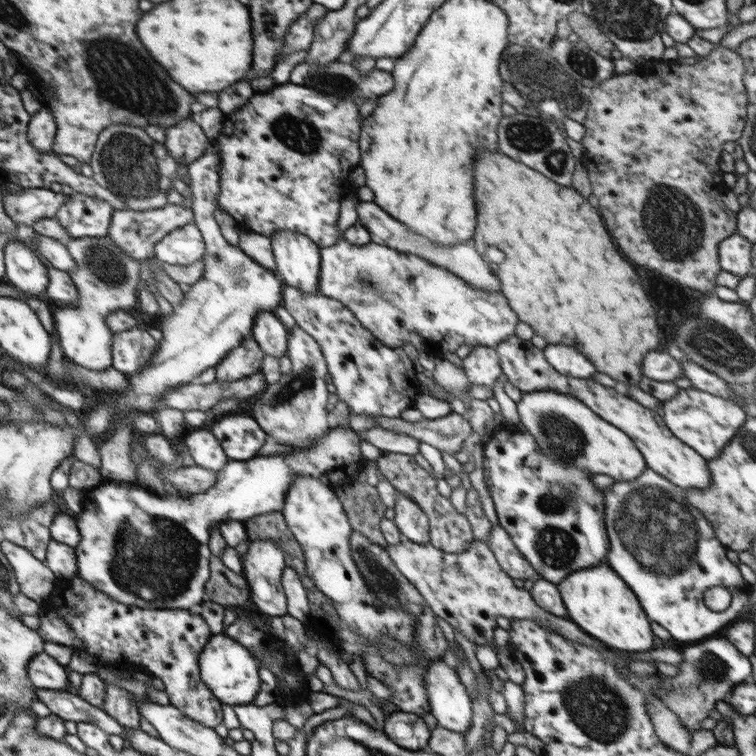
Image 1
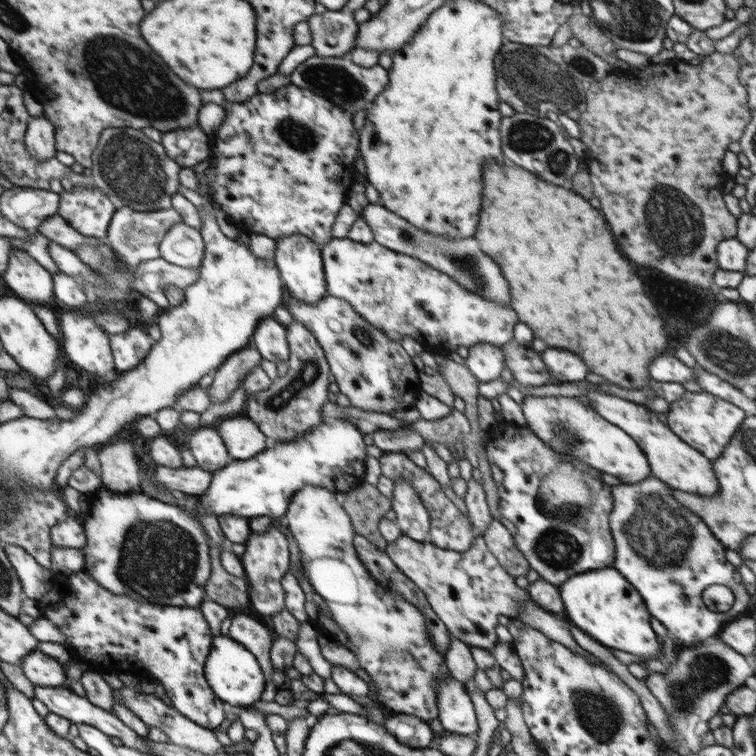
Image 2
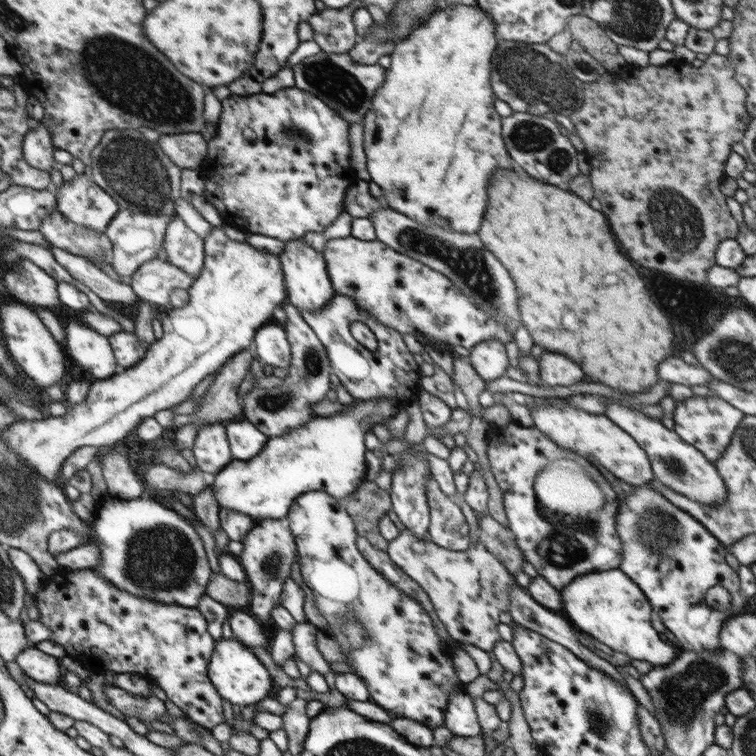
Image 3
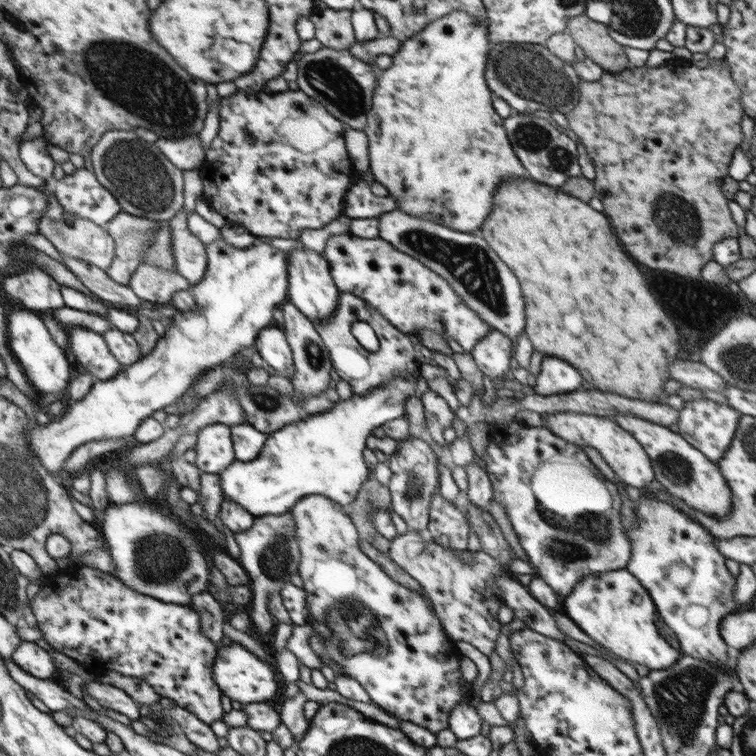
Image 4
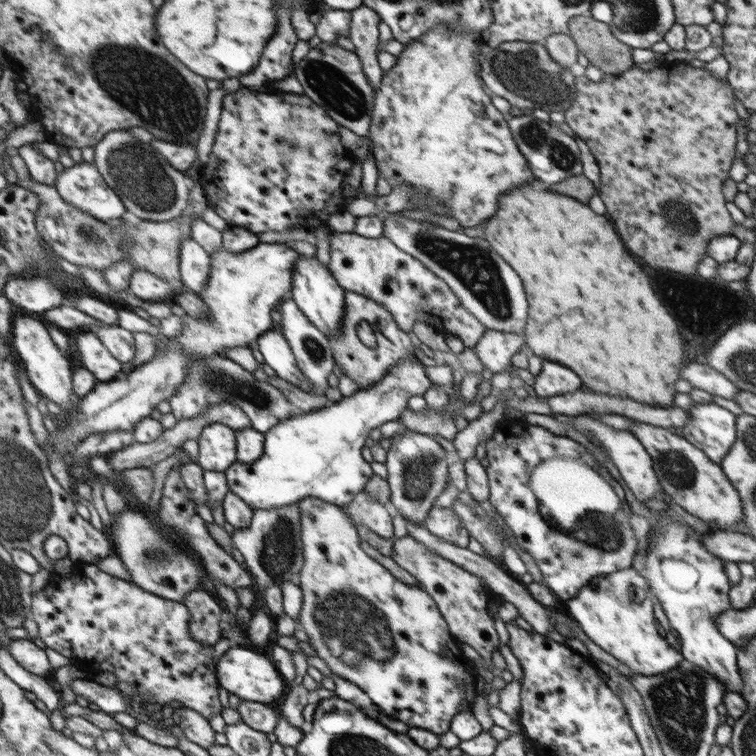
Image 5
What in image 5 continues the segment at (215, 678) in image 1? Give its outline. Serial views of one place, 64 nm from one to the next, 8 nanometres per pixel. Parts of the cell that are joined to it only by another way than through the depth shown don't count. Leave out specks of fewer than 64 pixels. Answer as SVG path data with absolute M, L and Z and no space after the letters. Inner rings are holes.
M232 645L230 650L218 659L216 665L216 678L218 684L229 693L238 696L240 700L260 702L267 705L274 702L283 692L287 691L287 682L278 672L275 663L268 658L255 653L251 648Z

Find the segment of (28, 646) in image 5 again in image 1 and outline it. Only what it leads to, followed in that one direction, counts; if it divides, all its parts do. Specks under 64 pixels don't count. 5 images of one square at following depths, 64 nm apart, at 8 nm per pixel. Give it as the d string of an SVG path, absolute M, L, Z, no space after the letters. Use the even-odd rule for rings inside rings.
M46 652L32 658L27 670L28 679L37 689L66 691L70 684L66 666L60 665Z

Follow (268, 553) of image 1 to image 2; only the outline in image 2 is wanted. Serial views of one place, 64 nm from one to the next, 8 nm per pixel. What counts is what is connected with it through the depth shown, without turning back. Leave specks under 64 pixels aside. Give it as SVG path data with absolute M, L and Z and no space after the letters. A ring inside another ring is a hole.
M268 526L262 534L251 533L245 543L246 550L240 560L244 566L245 576L249 583L249 600L265 621L272 614L285 609L282 577L290 569L290 546L286 536L278 530L278 526Z

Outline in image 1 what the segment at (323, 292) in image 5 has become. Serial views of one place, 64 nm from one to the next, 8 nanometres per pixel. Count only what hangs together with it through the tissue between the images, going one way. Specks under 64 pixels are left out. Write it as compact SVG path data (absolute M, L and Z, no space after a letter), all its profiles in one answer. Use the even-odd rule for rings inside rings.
M288 230L274 231L269 238L272 240L272 252L278 273L284 284L298 287L304 293L320 292L318 281L320 281L321 249L319 246L306 235Z

